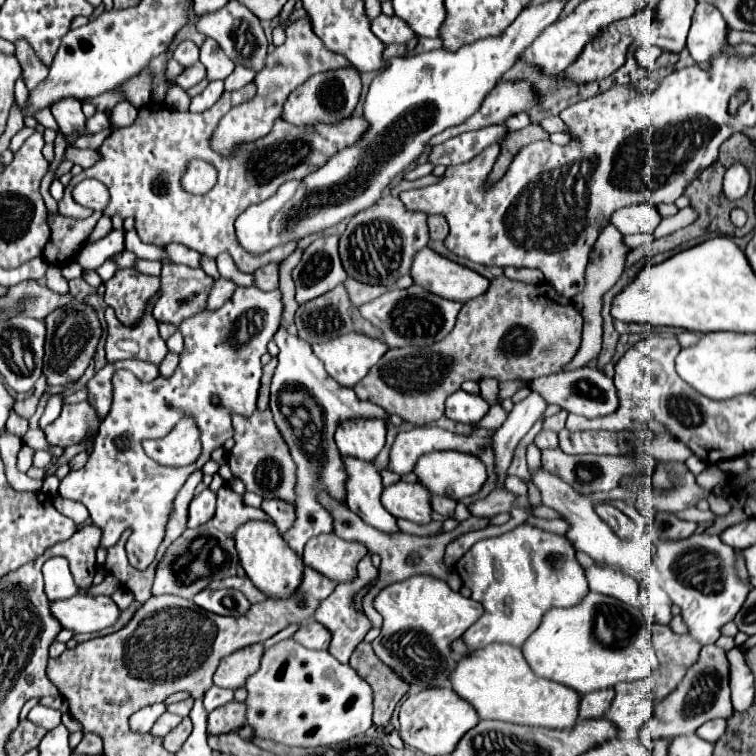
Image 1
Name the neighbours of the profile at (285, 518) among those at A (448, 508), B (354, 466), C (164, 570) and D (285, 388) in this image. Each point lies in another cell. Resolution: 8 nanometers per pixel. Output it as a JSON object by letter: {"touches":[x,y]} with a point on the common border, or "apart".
{"A":"apart","B":"apart","C":{"touches":[267,514]},"D":{"touches":[293,519]}}

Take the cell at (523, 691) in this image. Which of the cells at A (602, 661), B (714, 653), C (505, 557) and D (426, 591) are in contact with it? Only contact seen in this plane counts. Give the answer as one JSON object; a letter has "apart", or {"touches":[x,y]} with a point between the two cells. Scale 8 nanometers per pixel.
{"A":{"touches":[547,678]},"B":"apart","C":{"touches":[498,642]},"D":{"touches":[452,672]}}

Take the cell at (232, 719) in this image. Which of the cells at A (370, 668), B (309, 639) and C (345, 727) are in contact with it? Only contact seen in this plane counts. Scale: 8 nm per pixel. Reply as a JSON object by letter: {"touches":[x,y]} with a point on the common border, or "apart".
{"A":"apart","B":"apart","C":{"touches":[245,712]}}

